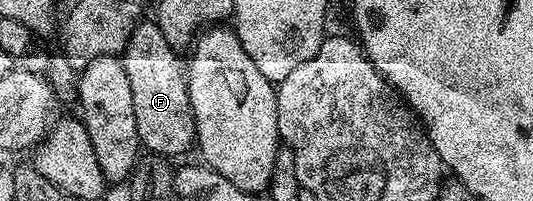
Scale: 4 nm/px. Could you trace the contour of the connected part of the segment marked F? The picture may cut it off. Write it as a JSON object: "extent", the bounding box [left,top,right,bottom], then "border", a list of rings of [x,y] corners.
{"extent":[120,22,197,156],"border":[[[142,22],[131,33],[125,50],[120,56],[123,69],[127,69],[127,81],[131,81],[131,105],[135,105],[135,129],[141,139],[141,147],[154,156],[181,155],[195,143],[197,130],[193,110],[189,104],[189,80],[184,62],[177,60],[178,52],[167,45],[167,37],[158,29],[156,22]]]}

